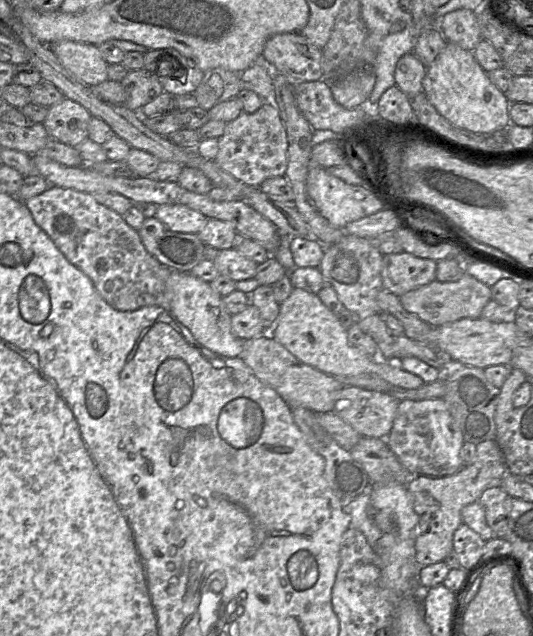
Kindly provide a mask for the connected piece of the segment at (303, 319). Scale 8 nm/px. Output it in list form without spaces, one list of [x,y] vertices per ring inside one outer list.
[[[293,288],[290,296],[280,304],[280,313],[269,334],[301,362],[334,377],[376,374],[390,384],[405,389],[416,389],[425,383],[418,375],[402,369],[397,362],[370,357],[351,345],[348,341],[347,331],[340,323],[339,318],[325,306],[317,294],[301,288]]]

